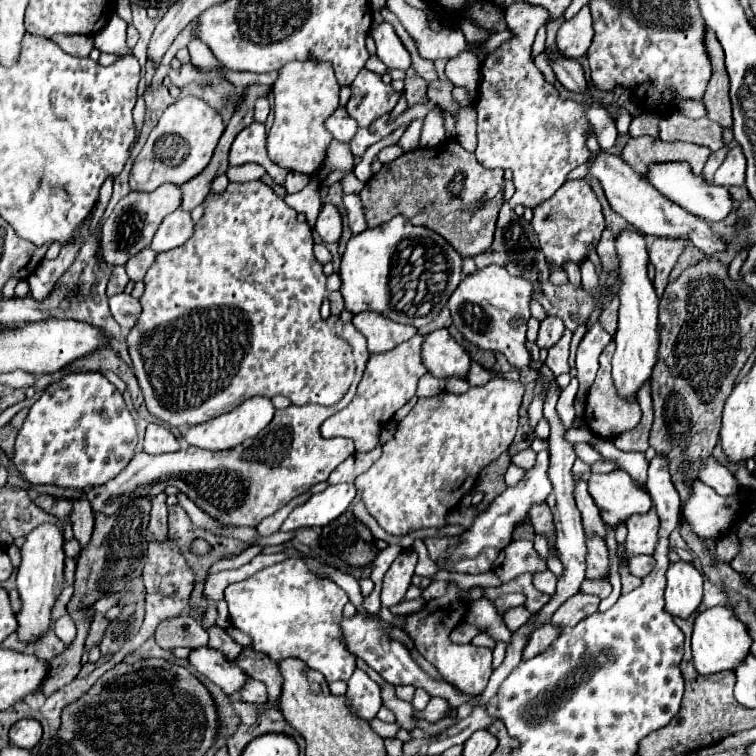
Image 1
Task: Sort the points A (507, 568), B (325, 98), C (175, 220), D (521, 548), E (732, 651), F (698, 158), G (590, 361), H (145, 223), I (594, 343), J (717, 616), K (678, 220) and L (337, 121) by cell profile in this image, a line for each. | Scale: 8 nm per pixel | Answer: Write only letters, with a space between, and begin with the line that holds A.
A D
B
C
E J
F
G I
H
K
L

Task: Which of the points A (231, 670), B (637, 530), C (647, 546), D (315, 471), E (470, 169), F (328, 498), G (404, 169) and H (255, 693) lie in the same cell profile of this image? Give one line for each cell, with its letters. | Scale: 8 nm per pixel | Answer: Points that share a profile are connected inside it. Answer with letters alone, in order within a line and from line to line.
A
B C
D
E G
F
H

